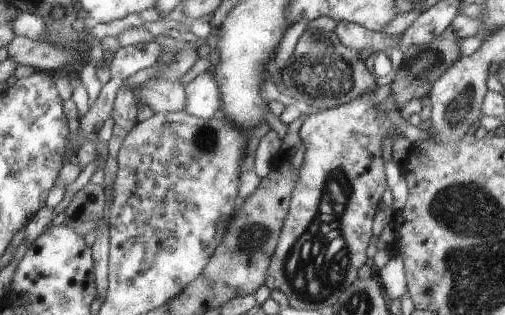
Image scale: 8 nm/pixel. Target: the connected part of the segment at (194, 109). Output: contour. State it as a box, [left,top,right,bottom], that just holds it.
[184,68,220,119]

